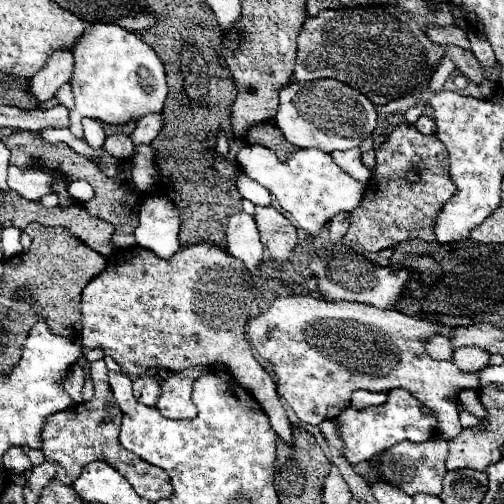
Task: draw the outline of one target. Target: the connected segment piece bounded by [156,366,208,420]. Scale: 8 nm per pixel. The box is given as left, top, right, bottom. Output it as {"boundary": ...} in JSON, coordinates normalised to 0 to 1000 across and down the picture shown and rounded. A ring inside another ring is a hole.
{"boundary":[[[397,726],[385,734],[365,734],[365,738],[325,738],[325,762],[321,762],[321,782],[317,798],[310,810],[321,817],[329,829],[385,829],[389,825],[389,806],[377,794],[381,782],[381,758],[405,742],[413,730]]]}

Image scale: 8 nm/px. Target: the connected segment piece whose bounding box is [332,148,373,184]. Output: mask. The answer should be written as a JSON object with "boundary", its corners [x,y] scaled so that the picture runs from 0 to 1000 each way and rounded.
{"boundary":[[[694,294],[694,298],[679,298],[679,302],[659,302],[663,321],[702,357],[730,365],[738,355],[738,341],[722,329],[718,321],[718,302],[710,294]]]}

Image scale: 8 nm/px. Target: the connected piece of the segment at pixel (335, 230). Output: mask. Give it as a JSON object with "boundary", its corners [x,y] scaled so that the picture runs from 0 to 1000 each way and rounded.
{"boundary":[[[675,421],[655,437],[655,448],[651,448],[655,480],[671,484],[679,476],[679,468],[687,464],[687,456],[690,456],[690,421]]]}

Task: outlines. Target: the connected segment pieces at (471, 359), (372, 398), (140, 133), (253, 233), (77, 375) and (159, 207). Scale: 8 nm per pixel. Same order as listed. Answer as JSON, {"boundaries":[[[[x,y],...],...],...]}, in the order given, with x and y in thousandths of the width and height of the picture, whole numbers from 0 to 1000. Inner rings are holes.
{"boundaries":[[[[909,690],[897,702],[897,718],[921,738],[956,734],[968,726],[968,714],[972,714],[972,702],[952,690]]],[[[706,774],[698,782],[698,810],[706,813],[722,813],[734,806],[750,806],[766,798],[766,778],[734,778],[734,774]]],[[[294,226],[286,234],[274,238],[270,246],[270,258],[262,262],[262,282],[266,290],[278,290],[278,286],[298,286],[310,270],[310,262],[317,262],[317,230],[321,226]]],[[[472,421],[456,429],[452,440],[452,500],[480,516],[492,540],[508,540],[524,516],[524,488],[512,468],[512,452],[500,429],[488,421]]],[[[143,726],[139,742],[135,742],[135,754],[127,754],[127,770],[135,770],[135,782],[143,786],[143,794],[155,802],[163,798],[163,762],[167,762],[167,738],[159,726]]],[[[310,385],[294,393],[278,413],[278,444],[266,460],[270,480],[302,496],[310,508],[337,516],[357,496],[353,480],[353,421],[333,393]]]]}

